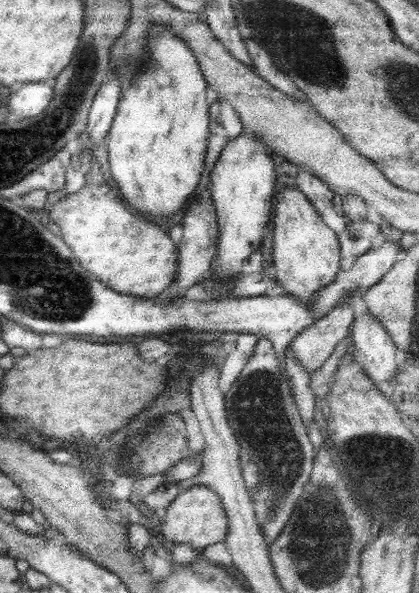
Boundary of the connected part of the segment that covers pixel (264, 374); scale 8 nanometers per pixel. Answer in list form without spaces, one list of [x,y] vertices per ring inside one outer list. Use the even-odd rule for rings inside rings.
[[[261,337],[240,376],[224,394],[228,423],[239,440],[241,450],[249,454],[261,475],[257,491],[250,495],[252,495],[252,503],[255,506],[256,521],[269,545],[280,536],[285,525],[290,521],[304,484],[307,484],[310,479],[315,456],[314,446],[307,436],[306,425],[300,417],[290,386],[291,383],[280,371],[280,363],[278,363],[274,345],[266,337]]]

